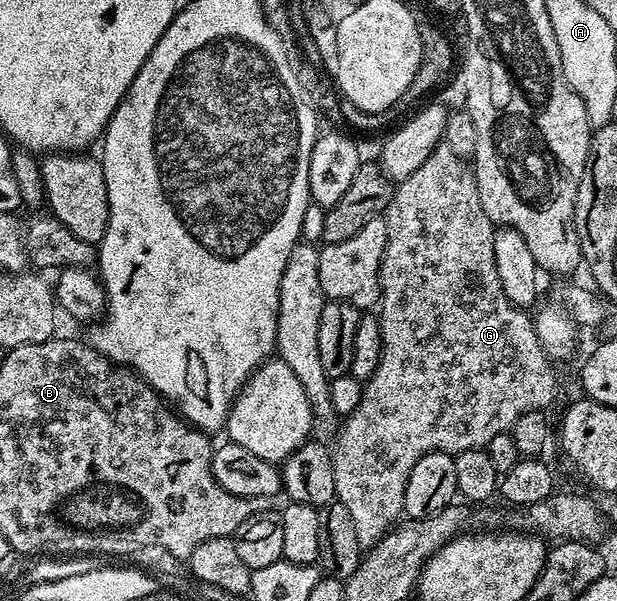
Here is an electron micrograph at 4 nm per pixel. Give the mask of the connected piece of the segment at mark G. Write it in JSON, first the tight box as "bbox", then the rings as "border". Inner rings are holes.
{"bbox":[331,142,555,546],"border":[[[440,142],[435,149],[409,174],[409,178],[398,181],[393,192],[393,199],[387,205],[385,213],[387,221],[387,245],[379,271],[379,291],[381,303],[377,308],[379,329],[383,339],[383,353],[377,370],[365,381],[363,397],[353,410],[342,421],[343,429],[333,443],[331,461],[333,462],[333,482],[337,500],[349,510],[350,517],[356,524],[357,538],[363,546],[374,546],[380,538],[392,527],[400,523],[404,515],[405,486],[409,482],[409,474],[413,474],[413,466],[425,454],[430,452],[464,452],[470,448],[486,449],[487,444],[497,438],[497,434],[510,432],[511,427],[527,412],[550,409],[555,400],[555,372],[551,369],[552,361],[543,350],[543,343],[535,333],[534,319],[524,309],[515,308],[509,298],[505,298],[505,290],[501,290],[501,278],[497,278],[497,261],[493,259],[493,238],[495,228],[491,219],[485,214],[481,206],[481,198],[477,190],[475,173],[472,165],[466,159],[453,154],[453,151],[444,142]]]}

